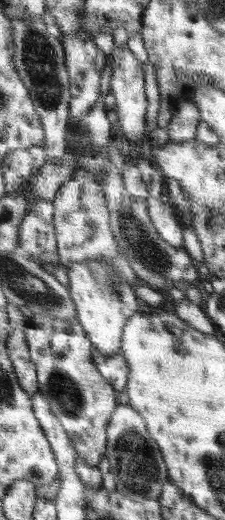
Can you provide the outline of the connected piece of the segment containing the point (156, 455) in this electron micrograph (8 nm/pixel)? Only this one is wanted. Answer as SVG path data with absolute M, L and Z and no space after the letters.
M117 404L106 429L106 453L111 465L109 484L124 497L135 501L155 499L161 495L168 472L155 440L145 429L145 421L129 404Z

